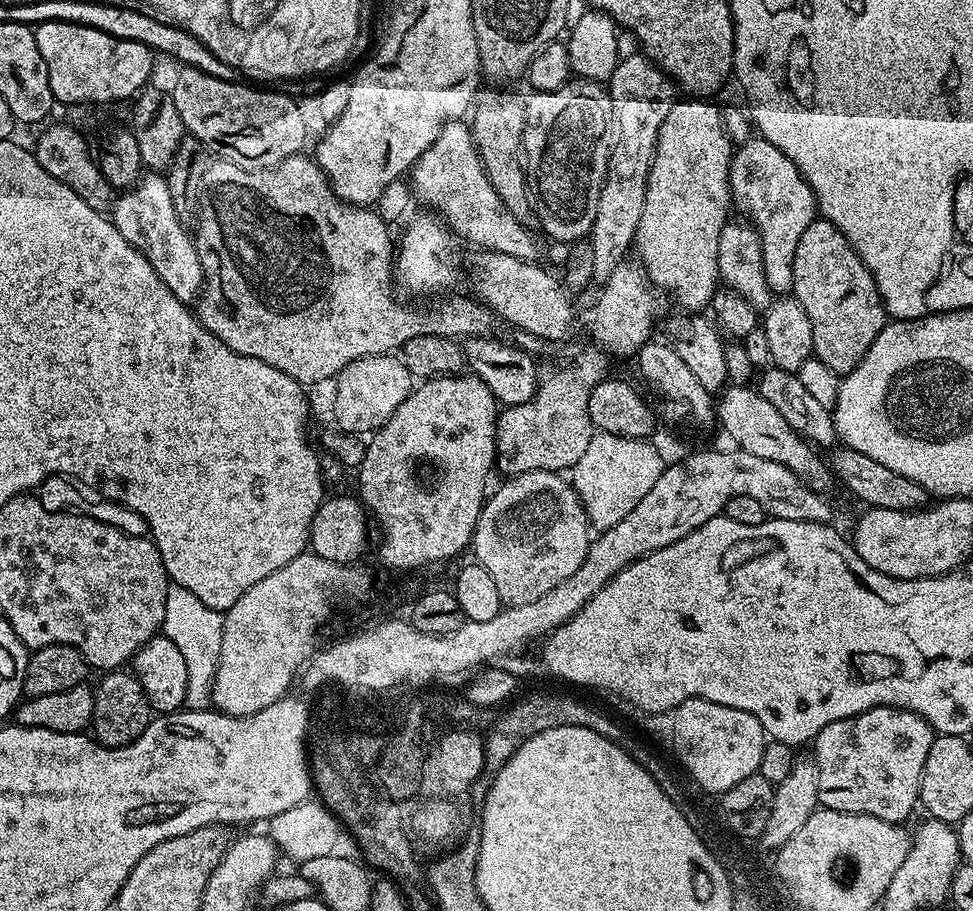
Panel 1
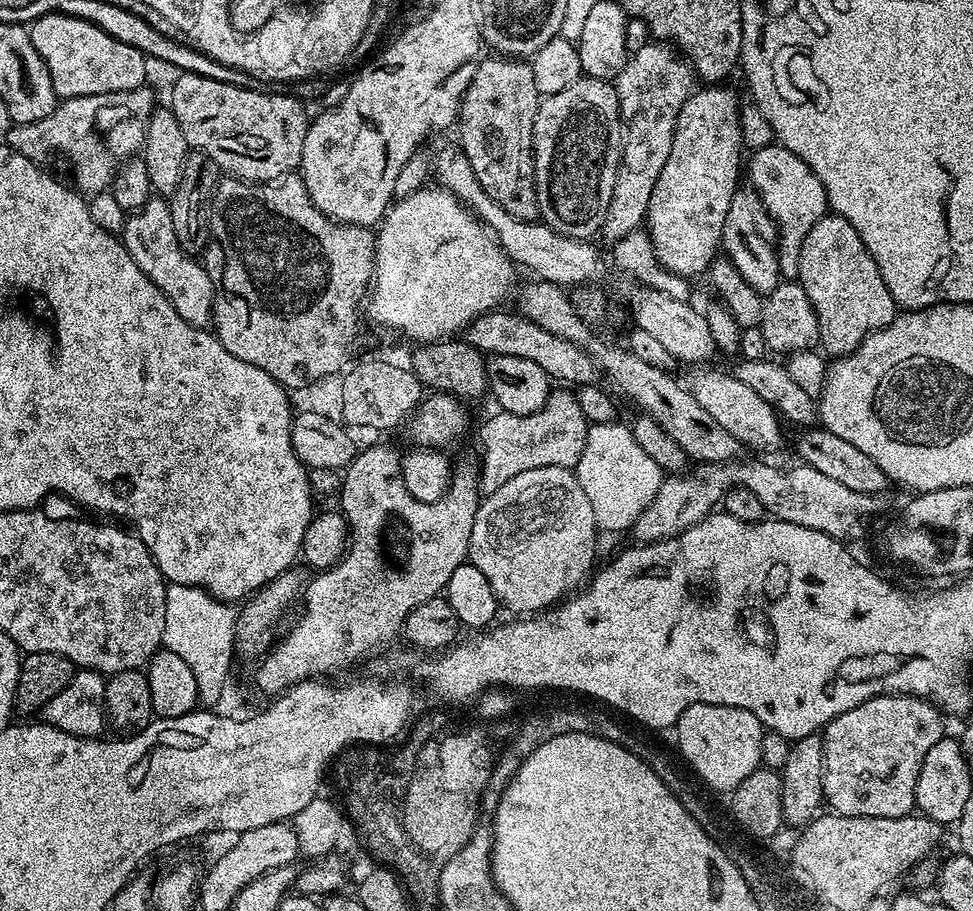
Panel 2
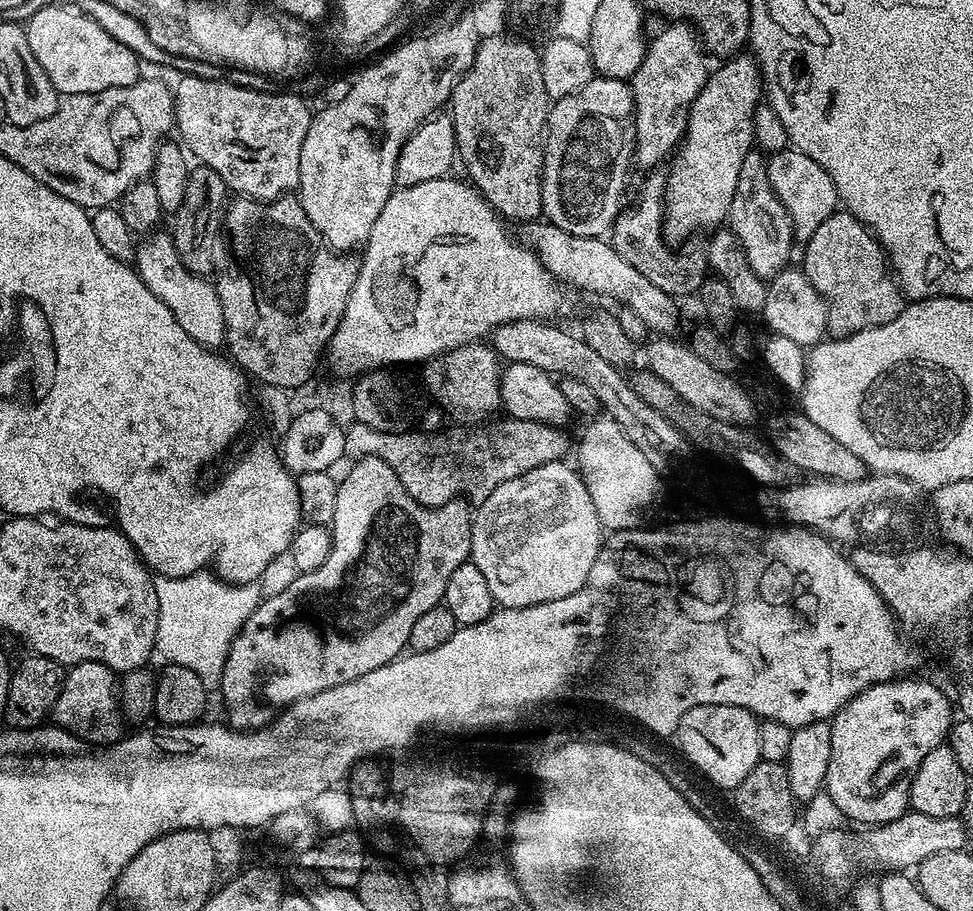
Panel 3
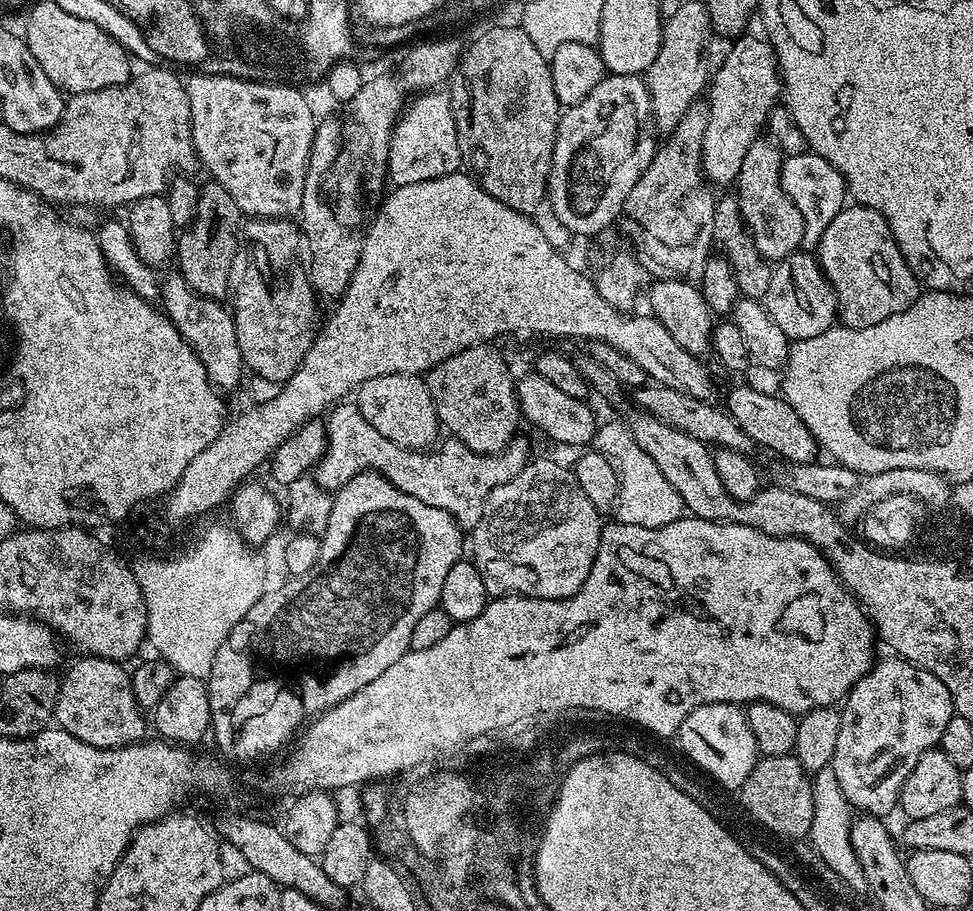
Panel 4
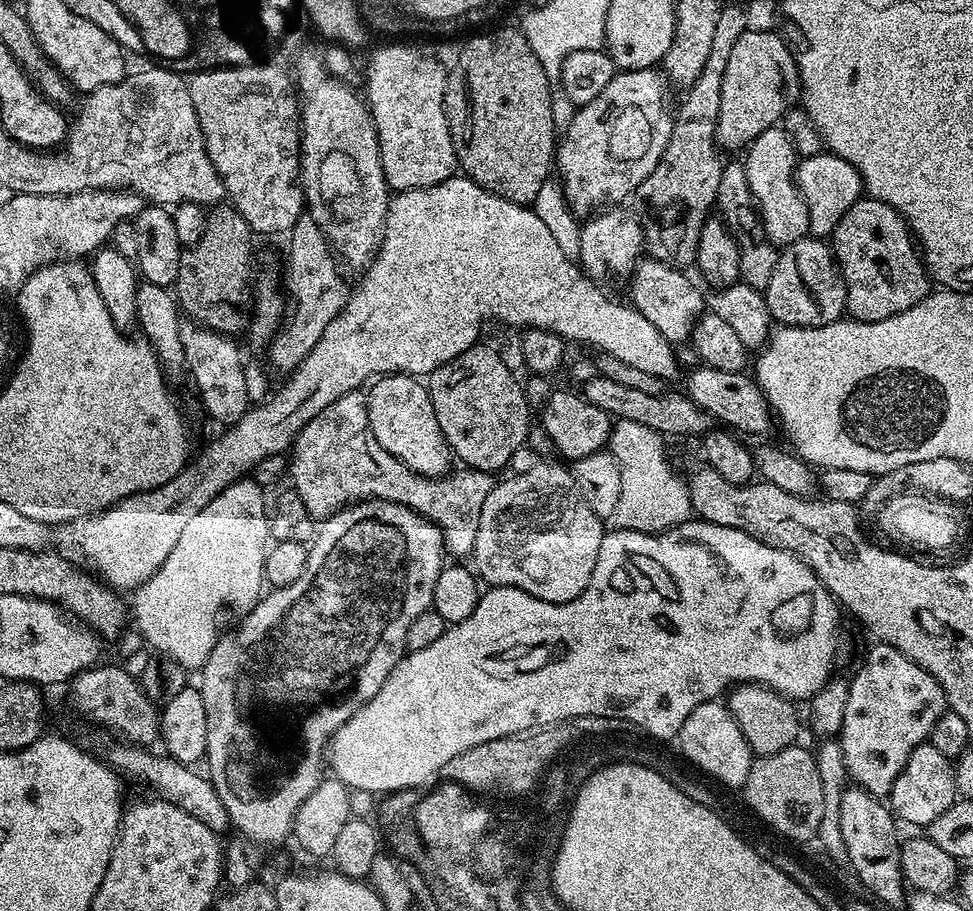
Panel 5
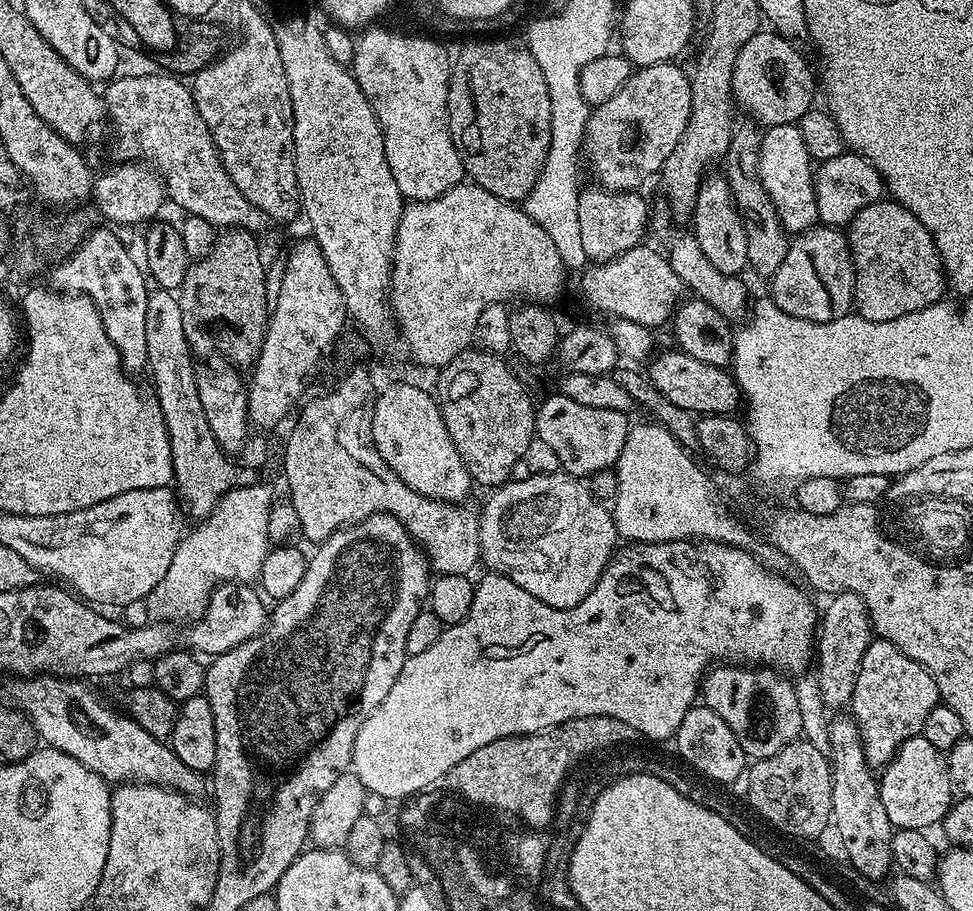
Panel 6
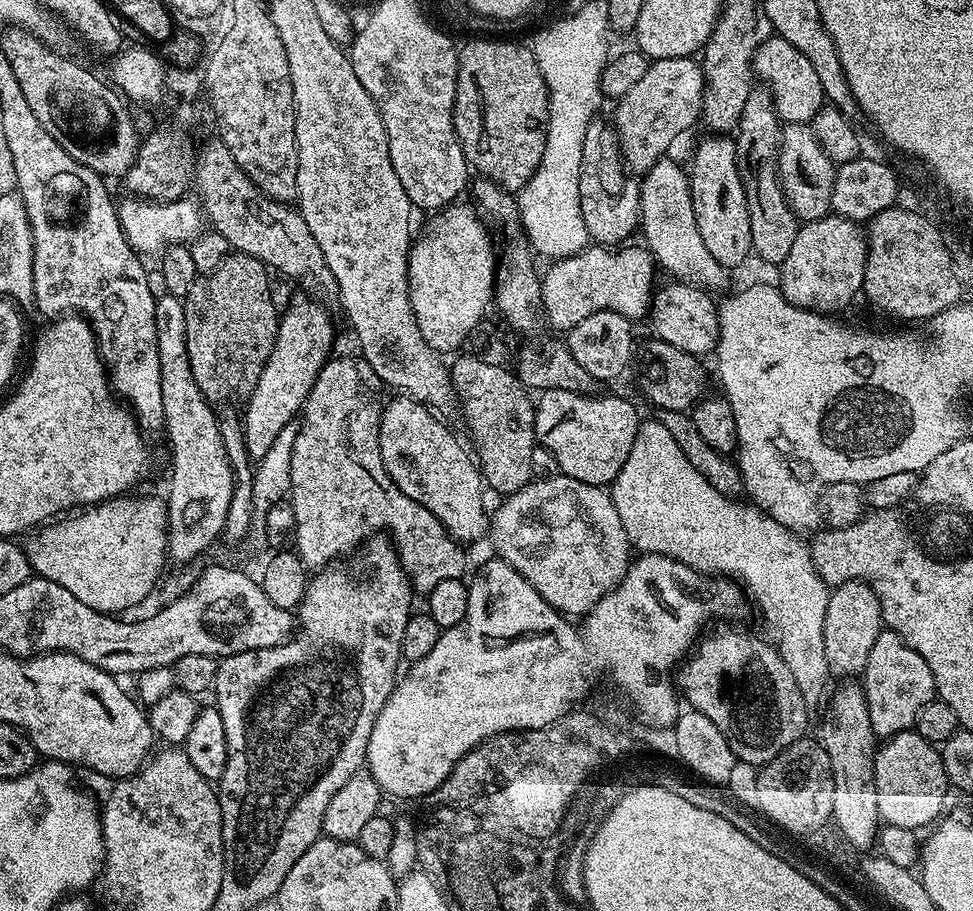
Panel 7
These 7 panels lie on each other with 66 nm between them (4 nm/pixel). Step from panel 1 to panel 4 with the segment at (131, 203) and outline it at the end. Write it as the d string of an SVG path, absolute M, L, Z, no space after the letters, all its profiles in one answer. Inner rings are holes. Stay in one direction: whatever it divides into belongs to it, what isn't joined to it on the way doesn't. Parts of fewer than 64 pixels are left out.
M174 272L161 285L160 304L168 320L175 326L179 334L198 354L203 368L213 387L226 392L237 386L244 375L241 351L238 350L235 317L222 308L219 301L201 297L184 280Z

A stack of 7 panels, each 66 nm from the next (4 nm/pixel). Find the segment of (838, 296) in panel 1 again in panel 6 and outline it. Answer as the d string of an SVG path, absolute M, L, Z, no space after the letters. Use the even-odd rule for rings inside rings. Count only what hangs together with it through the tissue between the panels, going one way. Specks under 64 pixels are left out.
M885 198L870 202L846 226L848 249L852 252L852 265L856 271L856 295L854 297L855 315L870 322L890 322L890 318L902 318L902 314L914 314L934 302L938 302L946 292L946 273L934 246L932 232L903 208L899 202Z

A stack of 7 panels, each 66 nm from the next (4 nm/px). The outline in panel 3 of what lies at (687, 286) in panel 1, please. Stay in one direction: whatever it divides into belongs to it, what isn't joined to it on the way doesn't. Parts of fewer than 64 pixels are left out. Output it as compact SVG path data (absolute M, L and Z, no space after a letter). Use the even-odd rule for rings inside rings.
M737 54L725 59L720 69L713 71L702 86L698 98L688 111L688 125L684 139L671 157L672 169L667 169L664 182L664 239L669 245L680 246L683 240L703 228L715 230L728 219L730 202L734 202L734 190L738 190L738 174L746 154L753 151L752 135L756 132L756 107L762 104L762 77L755 56Z

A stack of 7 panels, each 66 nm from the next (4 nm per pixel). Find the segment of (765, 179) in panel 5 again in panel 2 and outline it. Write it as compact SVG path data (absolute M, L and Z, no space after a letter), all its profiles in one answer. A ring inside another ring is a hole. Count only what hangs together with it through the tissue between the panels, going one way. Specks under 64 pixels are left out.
M737 187L734 198L730 198L730 210L726 210L720 242L723 255L734 262L734 266L738 266L738 274L742 274L742 278L746 278L746 282L760 292L761 296L767 298L782 283L776 223L772 221L772 216L755 188Z

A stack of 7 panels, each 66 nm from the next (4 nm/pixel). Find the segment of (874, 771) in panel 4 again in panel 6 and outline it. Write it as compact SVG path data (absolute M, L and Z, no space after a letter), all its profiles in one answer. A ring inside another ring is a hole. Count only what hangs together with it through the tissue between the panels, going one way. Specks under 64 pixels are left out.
M879 638L862 654L862 666L854 682L850 715L860 731L866 762L874 770L883 770L907 740L920 735L930 710L941 703L934 678L914 658L902 654L898 646Z

